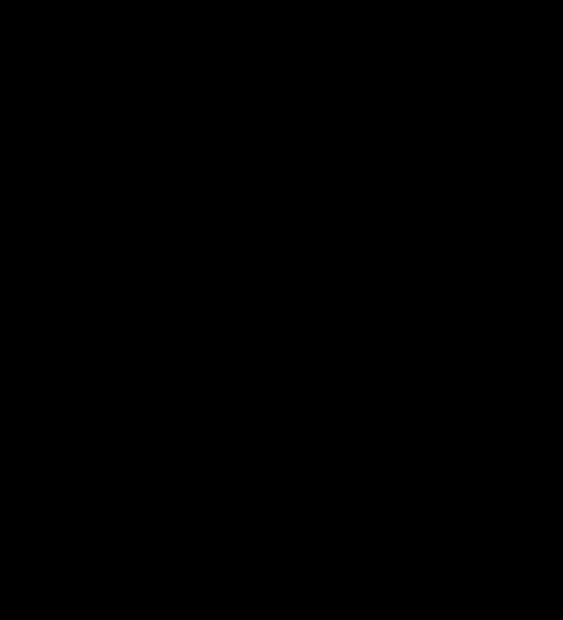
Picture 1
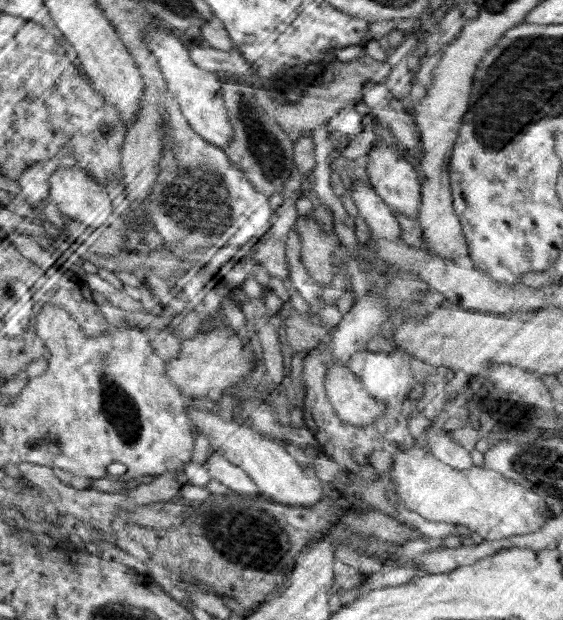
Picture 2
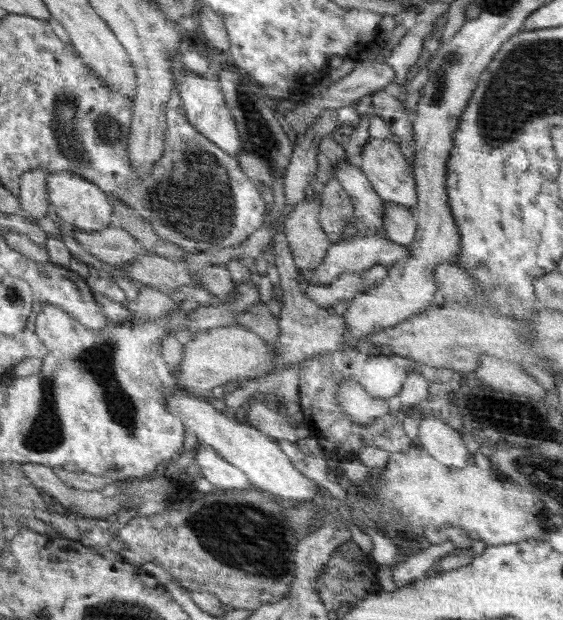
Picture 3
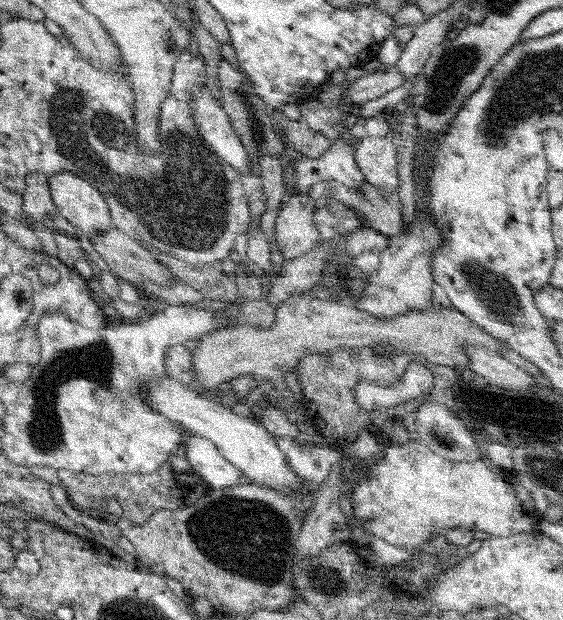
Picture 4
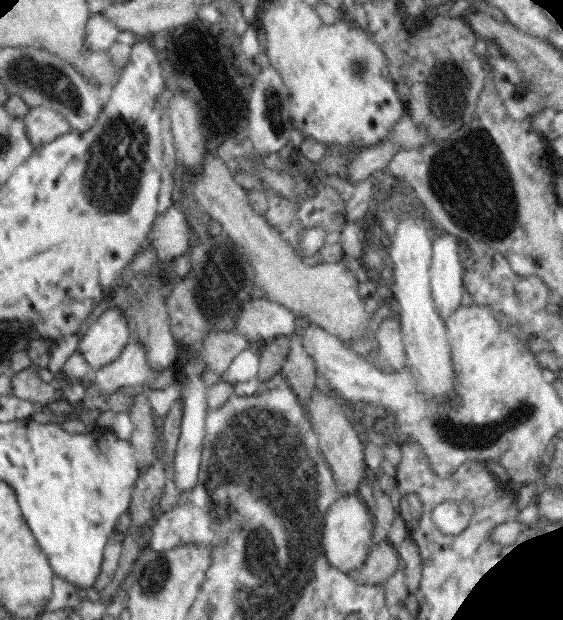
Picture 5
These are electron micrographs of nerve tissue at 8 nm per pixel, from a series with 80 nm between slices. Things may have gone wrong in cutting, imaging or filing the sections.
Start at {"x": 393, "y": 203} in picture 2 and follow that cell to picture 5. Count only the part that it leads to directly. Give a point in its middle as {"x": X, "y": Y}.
{"x": 106, "y": 338}

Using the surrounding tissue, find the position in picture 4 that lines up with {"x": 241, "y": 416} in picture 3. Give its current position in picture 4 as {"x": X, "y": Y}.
{"x": 247, "y": 413}

